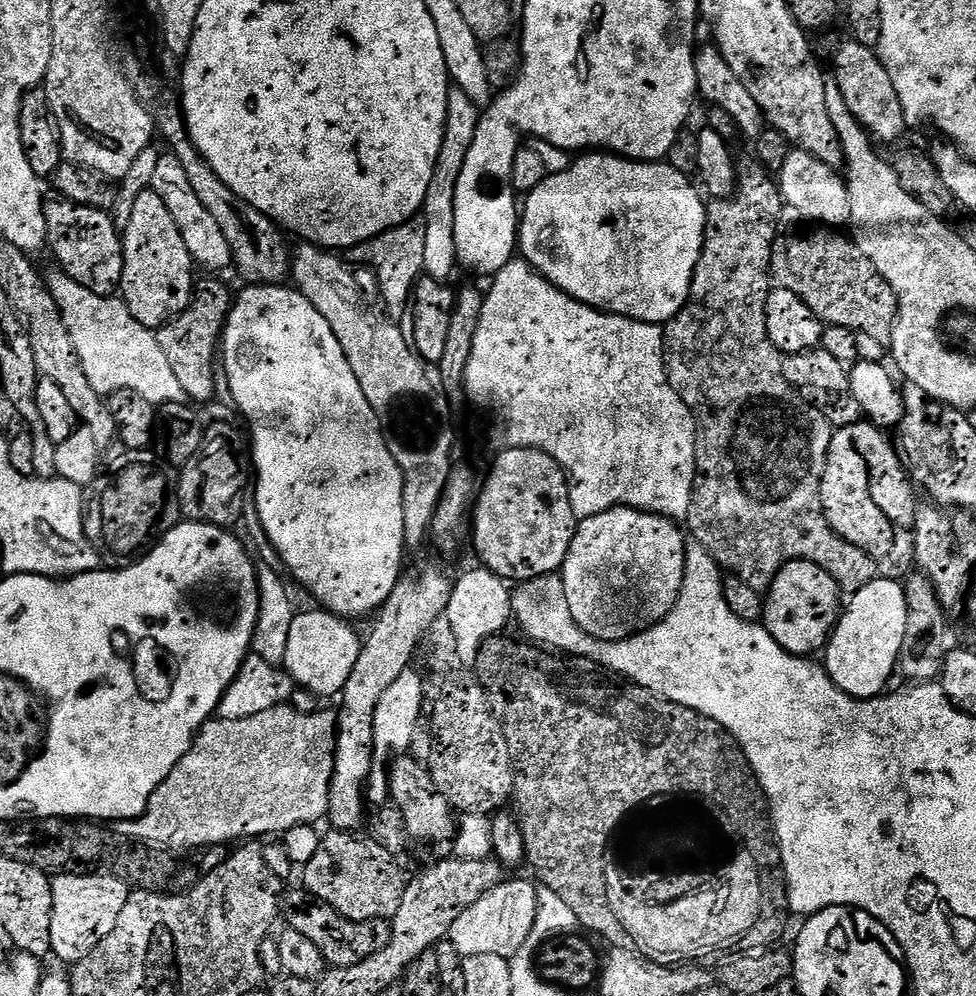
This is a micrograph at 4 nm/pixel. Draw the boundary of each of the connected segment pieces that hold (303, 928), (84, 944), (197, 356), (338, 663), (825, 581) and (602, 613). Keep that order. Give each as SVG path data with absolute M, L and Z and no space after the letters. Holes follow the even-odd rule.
M297 886L292 893L282 900L282 920L287 927L298 934L305 935L322 950L325 961L332 968L349 968L366 958L370 958L378 950L388 945L390 924L388 920L346 920L328 904L321 904L311 892ZM336 926L348 926L348 936L336 932Z
M60 874L52 880L52 921L50 922L50 934L48 935L48 943L50 945L51 955L57 956L60 960L69 960L75 962L81 960L86 954L90 954L98 946L98 942L102 942L102 938L106 938L106 934L110 934L110 930L114 930L114 922L118 922L118 914L122 914L122 906L126 906L130 895L130 889L124 881L117 876L109 876L107 874L88 874L92 876L64 876L68 874Z
M208 278L202 290L197 289L186 311L181 312L175 320L168 321L157 331L162 350L169 356L174 374L189 401L208 400L216 392L214 358L218 356L223 329L231 312L233 295L229 288L218 278Z
M327 610L297 613L291 622L290 637L287 638L287 650L283 658L285 671L297 687L308 688L318 696L339 695L347 683L356 662L358 662L362 640L346 624L347 621Z
M806 560L790 561L782 565L767 588L762 624L784 651L808 658L813 655L811 652L819 653L827 645L841 608L840 587L822 566Z
M635 508L612 509L602 515L585 517L579 521L576 531L572 533L572 545L564 559L562 587L573 618L588 635L595 636L597 640L615 640L617 642L628 640L631 636L636 636L639 632L645 632L658 622L662 622L666 618L666 614L670 614L670 610L676 605L676 600L682 590L684 558L686 555L686 539L684 540L683 534L676 528L679 527L665 517L651 512L638 512Z

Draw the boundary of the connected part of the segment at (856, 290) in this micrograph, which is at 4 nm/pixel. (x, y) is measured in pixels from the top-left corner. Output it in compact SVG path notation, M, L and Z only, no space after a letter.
M824 226L809 228L809 232L797 236L781 235L773 243L771 279L796 295L825 325L837 324L857 334L887 329L897 316L896 296L887 281L864 259L851 239L843 240Z

